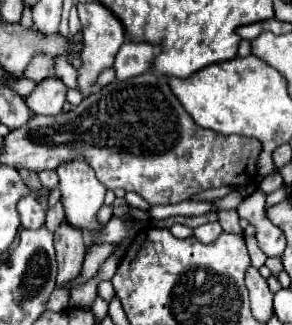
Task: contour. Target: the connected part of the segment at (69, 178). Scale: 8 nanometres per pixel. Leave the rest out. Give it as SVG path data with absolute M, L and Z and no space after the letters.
M66 162L58 166L60 178L60 194L62 206L66 214L66 222L78 230L100 232L104 226L98 222L96 214L104 204L106 188L92 174L88 162Z

